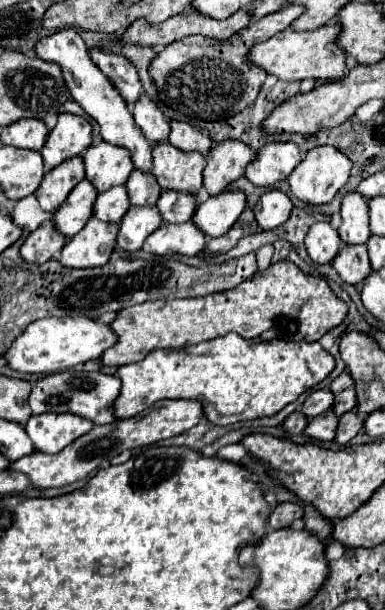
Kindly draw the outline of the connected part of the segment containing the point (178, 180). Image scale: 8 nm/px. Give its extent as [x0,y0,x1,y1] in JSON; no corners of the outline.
[152,141,206,195]

